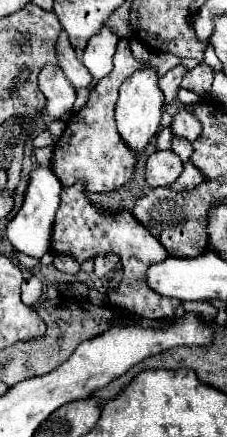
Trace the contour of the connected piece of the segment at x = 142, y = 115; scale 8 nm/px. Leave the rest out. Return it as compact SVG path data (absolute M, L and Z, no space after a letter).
M143 65L139 71L135 71L121 87L119 87L119 101L115 107L115 121L119 127L119 133L123 141L135 149L137 153L143 153L151 137L155 137L161 121L161 107L163 107L163 91L159 89L159 75L155 67Z

